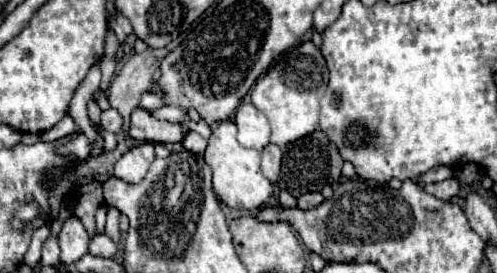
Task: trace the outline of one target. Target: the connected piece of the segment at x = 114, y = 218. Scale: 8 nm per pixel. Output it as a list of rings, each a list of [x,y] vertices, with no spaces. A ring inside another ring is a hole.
[[[110,207],[110,209],[108,209],[108,219],[106,219],[106,235],[108,235],[114,243],[118,243],[118,241],[120,241],[118,217],[120,217],[120,213],[118,213],[114,207]]]

